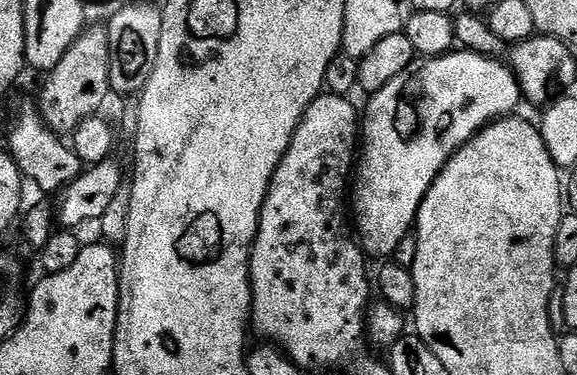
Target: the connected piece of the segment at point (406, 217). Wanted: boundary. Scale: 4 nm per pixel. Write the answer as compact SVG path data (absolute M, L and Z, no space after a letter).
M451 50L442 56L415 59L404 74L396 74L384 90L369 97L370 105L360 120L360 155L352 176L352 224L367 257L393 257L400 238L411 235L418 211L440 170L481 128L515 111L524 97L509 63L493 55Z

